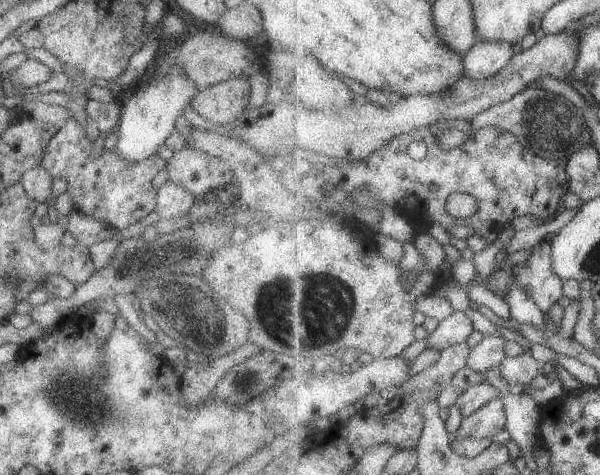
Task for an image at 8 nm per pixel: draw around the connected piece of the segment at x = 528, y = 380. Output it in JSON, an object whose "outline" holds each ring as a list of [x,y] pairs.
{"outline":[[[522,353],[518,356],[506,356],[500,372],[507,383],[521,383],[525,387],[531,384],[542,369],[546,367],[546,363],[538,361],[532,357],[532,353]]]}

